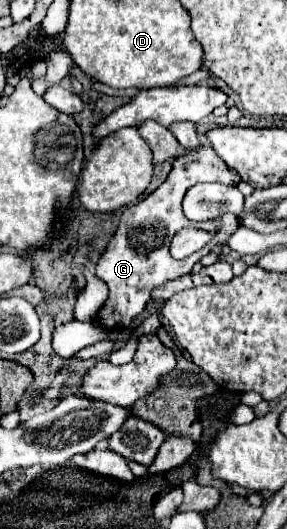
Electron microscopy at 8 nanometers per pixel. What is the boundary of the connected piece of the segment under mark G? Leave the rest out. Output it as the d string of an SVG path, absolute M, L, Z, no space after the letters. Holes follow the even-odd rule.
M204 145L204 147L192 149L190 153L176 157L168 179L154 193L150 193L146 199L142 199L134 207L128 207L122 213L120 223L116 227L116 233L114 233L112 241L108 243L106 251L102 253L102 257L96 265L96 277L100 277L110 289L110 297L98 313L98 321L102 325L106 325L108 329L126 327L134 317L138 317L144 311L144 307L152 299L152 291L156 287L160 287L166 281L172 281L180 275L190 273L194 263L198 263L204 255L208 255L212 251L212 247L226 243L230 239L230 235L240 227L238 217L234 217L232 213L204 221L204 223L198 223L198 225L188 221L182 213L180 203L182 203L184 193L196 183L238 185L240 177L238 177L238 173L234 173L234 169L230 169L214 153L214 149L210 145ZM182 227L198 227L198 229L212 231L212 233L216 231L216 227L220 227L220 231L218 231L218 235L212 235L212 239L204 245L202 251L198 251L198 253L194 253L182 261L176 261L170 255L170 243L172 243L172 237L176 235L176 231L180 231Z

